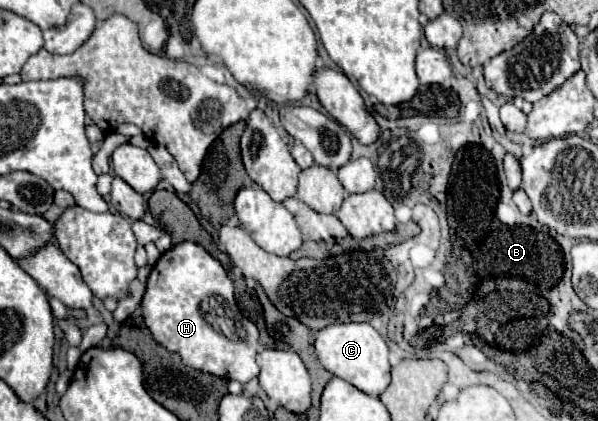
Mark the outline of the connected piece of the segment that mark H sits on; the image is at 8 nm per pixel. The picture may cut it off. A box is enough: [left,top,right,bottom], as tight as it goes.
[143,243,261,383]

